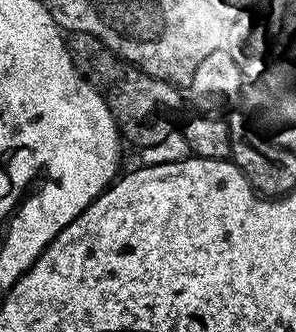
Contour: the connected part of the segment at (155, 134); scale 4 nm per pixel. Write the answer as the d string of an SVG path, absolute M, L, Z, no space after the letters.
M72 32L67 39L71 61L75 69L99 94L107 101L113 118L117 120L121 138L134 149L147 145L155 145L155 141L163 141L167 133L175 129L173 118L183 103L183 95L172 83L159 77L151 77L145 71L140 71L136 63L128 63L113 53L99 37L91 37L91 33Z

